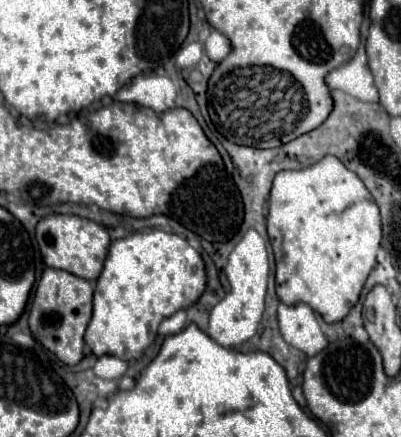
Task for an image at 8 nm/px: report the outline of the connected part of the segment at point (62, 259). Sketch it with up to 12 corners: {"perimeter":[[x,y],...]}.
{"perimeter":[[74,214],[36,226],[48,266],[96,280],[110,234]]}

